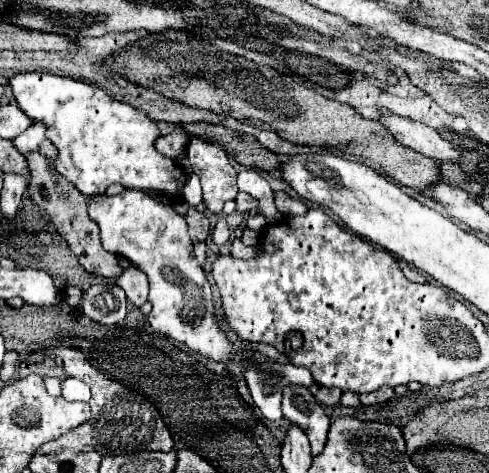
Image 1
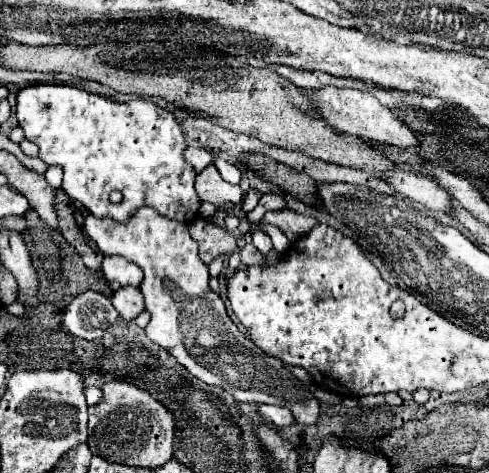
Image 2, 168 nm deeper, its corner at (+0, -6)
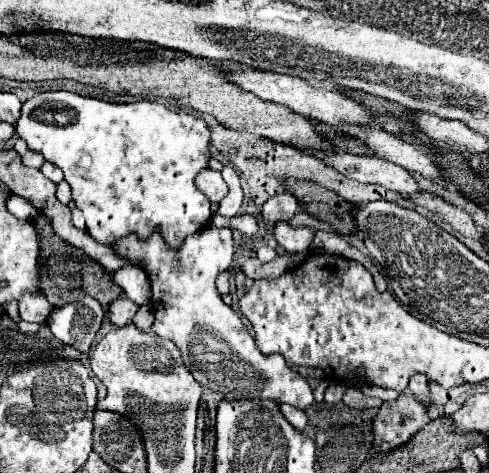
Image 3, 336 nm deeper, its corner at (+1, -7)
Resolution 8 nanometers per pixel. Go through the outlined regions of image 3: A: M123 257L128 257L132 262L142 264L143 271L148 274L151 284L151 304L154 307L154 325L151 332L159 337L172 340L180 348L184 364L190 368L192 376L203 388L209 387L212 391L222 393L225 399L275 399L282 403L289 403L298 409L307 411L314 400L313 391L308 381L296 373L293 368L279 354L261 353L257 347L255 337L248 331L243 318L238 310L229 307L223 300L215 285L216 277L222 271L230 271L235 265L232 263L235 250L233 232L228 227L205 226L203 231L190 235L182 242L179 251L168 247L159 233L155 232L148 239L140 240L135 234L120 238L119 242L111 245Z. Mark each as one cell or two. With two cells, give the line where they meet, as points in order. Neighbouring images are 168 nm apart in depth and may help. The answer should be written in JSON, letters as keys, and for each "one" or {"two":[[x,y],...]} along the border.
{"A":"one"}

